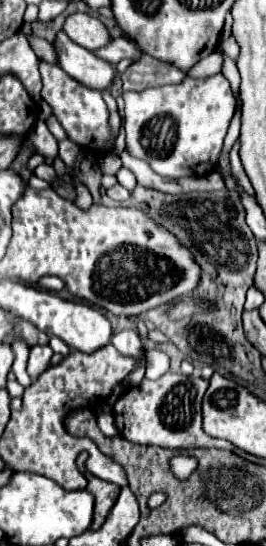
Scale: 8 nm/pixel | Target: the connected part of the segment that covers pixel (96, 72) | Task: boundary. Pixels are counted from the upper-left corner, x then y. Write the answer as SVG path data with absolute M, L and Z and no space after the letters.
M62 31L58 33L54 47L58 51L60 67L72 79L76 79L82 85L96 89L96 91L104 91L114 83L114 77L116 77L114 65L96 57L92 51L76 45L74 41L70 41L66 37L66 33L62 33Z

